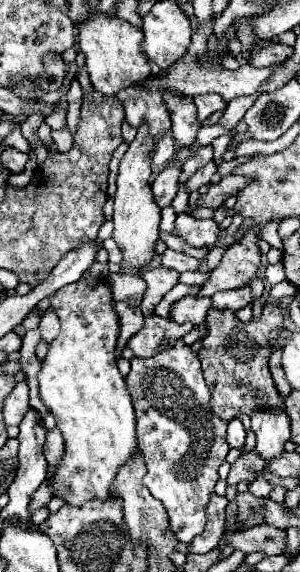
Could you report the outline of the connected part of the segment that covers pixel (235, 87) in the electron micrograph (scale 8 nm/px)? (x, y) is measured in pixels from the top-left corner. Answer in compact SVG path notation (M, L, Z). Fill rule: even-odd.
M212 19L198 25L194 29L194 35L192 35L192 45L188 49L188 53L184 57L180 57L170 69L168 69L168 75L160 75L160 77L148 77L144 79L144 85L146 89L150 91L156 91L156 89L174 89L174 91L180 91L184 95L190 95L190 97L198 97L198 95L206 95L206 93L218 93L224 97L224 101L232 101L234 97L240 97L240 95L252 95L260 85L266 83L268 75L280 67L280 65L272 65L272 67L262 67L262 69L256 69L252 65L242 65L238 71L230 71L230 69L220 69L216 65L206 65L206 63L200 63L196 61L202 53L204 53L204 43L208 41L208 35L212 35Z

